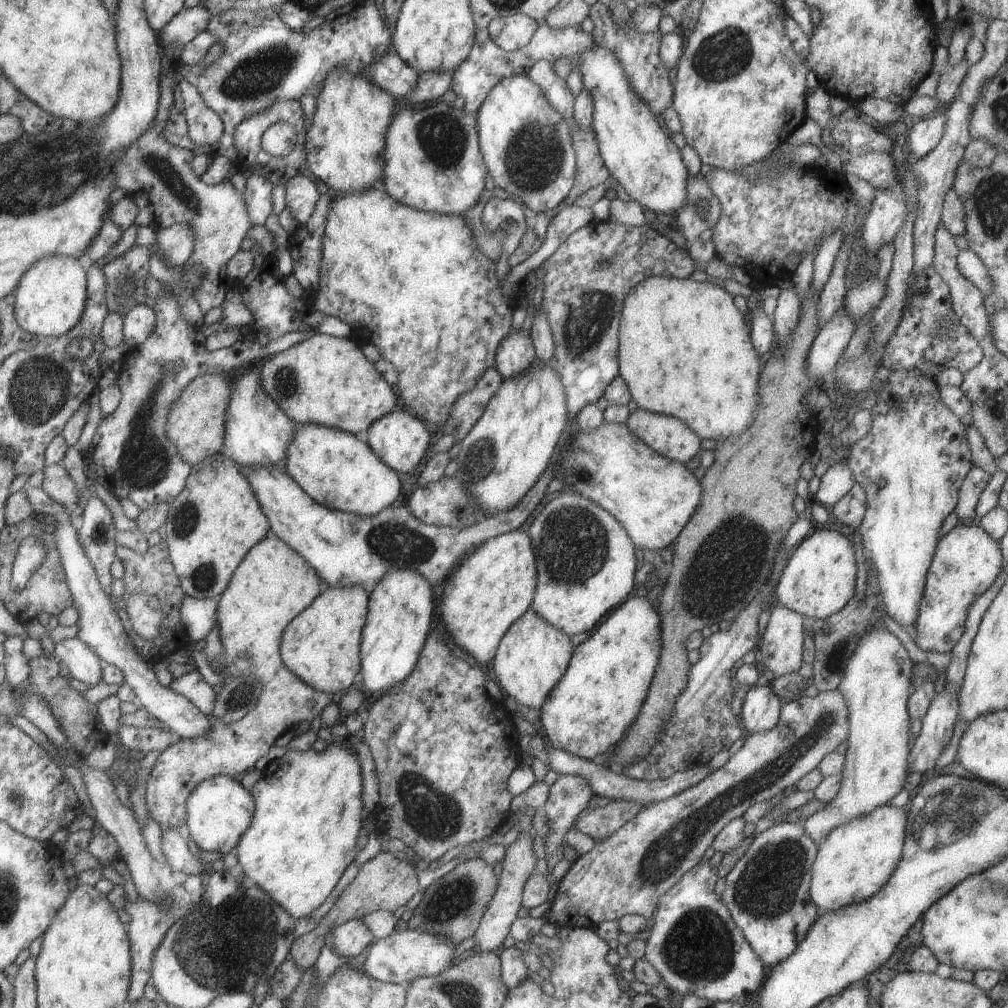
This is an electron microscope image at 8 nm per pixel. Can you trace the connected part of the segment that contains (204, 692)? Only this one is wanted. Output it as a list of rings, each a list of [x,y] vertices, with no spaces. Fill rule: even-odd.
[[[197,668],[180,678],[173,679],[169,687],[179,695],[185,696],[202,714],[210,718],[216,704],[217,693],[200,675]]]

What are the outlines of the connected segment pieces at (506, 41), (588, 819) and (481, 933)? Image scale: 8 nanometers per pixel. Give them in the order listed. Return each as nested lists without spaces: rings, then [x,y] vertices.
[[[511,15],[490,22],[488,32],[496,45],[505,51],[520,50],[530,43],[538,24],[526,15]]]
[[[612,800],[607,806],[598,807],[594,810],[584,809],[577,816],[575,828],[584,834],[588,834],[596,842],[608,838],[631,818],[634,818],[638,811],[644,807],[643,803],[619,801],[613,802]]]
[[[521,832],[516,842],[507,849],[504,860],[502,862],[502,873],[499,878],[499,885],[496,892],[487,906],[484,916],[482,916],[478,930],[474,934],[476,940],[477,951],[500,951],[503,947],[504,939],[508,936],[512,923],[518,916],[521,902],[523,901],[523,890],[527,880],[535,872],[536,856],[532,850],[532,840],[528,832]]]

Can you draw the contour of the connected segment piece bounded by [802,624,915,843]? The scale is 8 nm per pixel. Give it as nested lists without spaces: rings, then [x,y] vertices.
[[[884,624],[873,625],[870,629],[867,629],[862,637],[859,637],[858,646],[855,647],[855,651],[847,662],[847,667],[845,668],[845,673],[843,674],[842,682],[836,687],[846,699],[847,709],[849,710],[849,737],[847,740],[847,753],[845,755],[846,760],[844,763],[843,771],[841,772],[841,785],[839,786],[839,791],[836,796],[821,810],[816,811],[812,816],[808,817],[807,820],[802,824],[804,830],[813,838],[817,843],[822,839],[825,839],[831,830],[839,827],[843,823],[846,823],[850,819],[855,819],[856,817],[861,817],[862,815],[867,815],[878,807],[888,805],[889,802],[896,796],[902,789],[904,789],[904,784],[906,784],[906,778],[910,773],[907,767],[909,766],[909,752],[908,744],[910,744],[910,739],[912,738],[912,733],[910,731],[912,718],[909,715],[907,709],[907,702],[909,696],[912,694],[911,690],[911,676],[913,673],[913,666],[915,663],[912,662],[908,655],[908,651],[904,647],[904,644],[898,637],[893,633],[890,633]]]

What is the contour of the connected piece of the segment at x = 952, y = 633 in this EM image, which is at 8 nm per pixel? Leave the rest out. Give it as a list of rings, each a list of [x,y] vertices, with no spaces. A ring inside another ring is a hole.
[[[960,521],[952,531],[940,537],[919,602],[915,634],[911,634],[918,648],[951,652],[964,634],[969,606],[994,584],[1003,571],[1002,564],[999,541],[994,540],[977,521]]]

